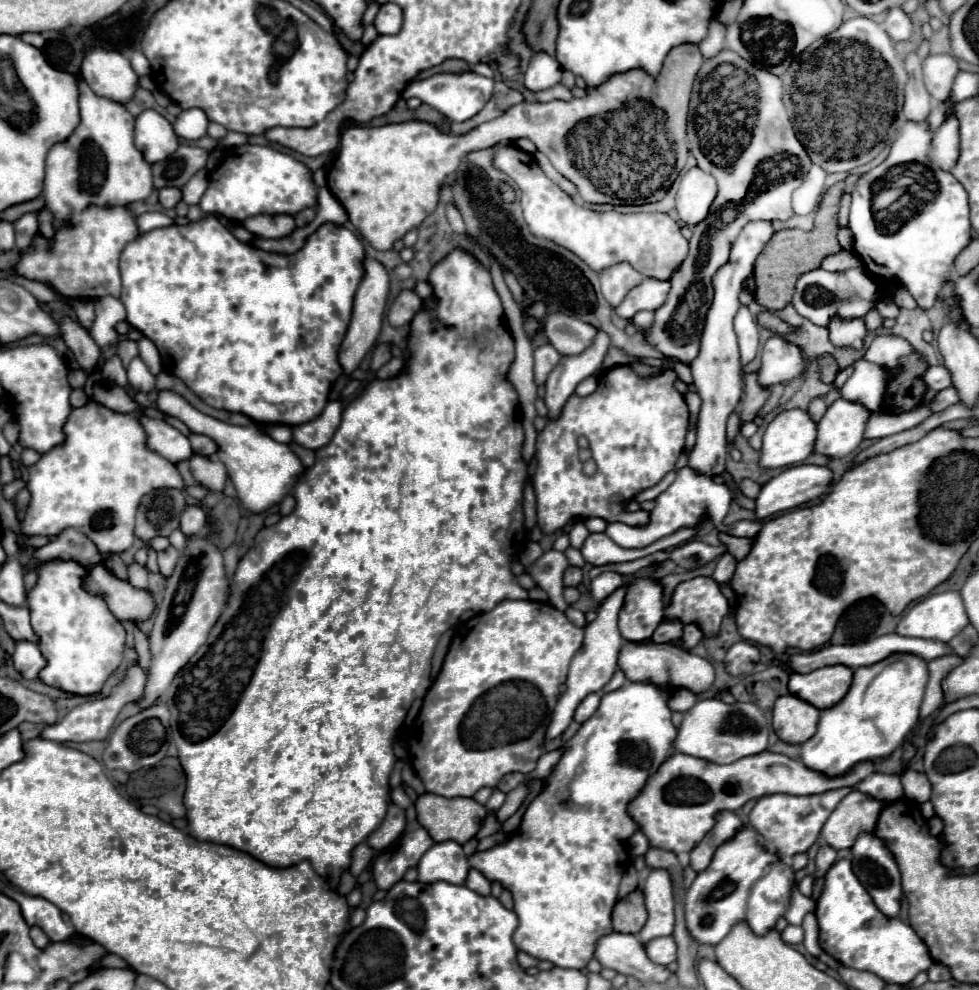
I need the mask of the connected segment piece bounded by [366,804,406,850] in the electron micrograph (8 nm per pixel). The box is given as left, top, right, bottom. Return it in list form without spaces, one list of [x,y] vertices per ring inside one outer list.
[[[396,804],[388,806],[388,814],[384,818],[384,822],[368,836],[368,846],[374,850],[382,850],[388,848],[406,828],[406,818],[404,818],[404,810],[398,808]]]

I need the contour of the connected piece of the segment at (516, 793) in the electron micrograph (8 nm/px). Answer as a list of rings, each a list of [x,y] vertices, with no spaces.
[[[526,778],[526,780],[524,780],[516,790],[512,790],[512,792],[506,794],[506,802],[504,802],[504,806],[496,812],[496,814],[498,814],[498,820],[506,820],[508,816],[512,816],[512,814],[518,810],[518,806],[524,802],[526,792],[528,792],[526,782],[528,782],[528,778]]]

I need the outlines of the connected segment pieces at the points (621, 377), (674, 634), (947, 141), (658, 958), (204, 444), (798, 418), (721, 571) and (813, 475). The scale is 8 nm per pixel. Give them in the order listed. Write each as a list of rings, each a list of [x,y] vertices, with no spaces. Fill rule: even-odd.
[[[614,366],[610,370],[606,370],[600,378],[598,378],[598,388],[594,394],[582,398],[582,396],[570,396],[570,400],[566,400],[564,408],[562,408],[562,416],[558,420],[548,420],[546,428],[538,434],[538,442],[536,442],[536,474],[534,474],[534,492],[536,492],[536,504],[538,504],[538,526],[544,534],[554,534],[560,528],[564,528],[568,522],[572,520],[588,520],[588,518],[602,518],[608,524],[612,522],[624,522],[624,524],[646,524],[646,520],[650,520],[650,512],[626,512],[626,504],[642,490],[656,486],[670,470],[674,470],[674,464],[678,460],[678,456],[684,450],[684,438],[686,438],[686,430],[688,430],[688,406],[682,398],[682,394],[674,388],[674,382],[678,380],[674,370],[664,370],[656,376],[644,378],[638,376],[632,366]]]
[[[662,622],[654,630],[654,636],[650,638],[650,642],[654,642],[654,644],[672,644],[672,642],[680,640],[680,636],[682,636],[682,624],[678,624],[678,622]]]
[[[952,116],[934,134],[932,148],[930,148],[930,162],[944,170],[950,170],[958,158],[958,142],[960,142],[958,120]]]
[[[664,936],[664,938],[654,938],[650,940],[650,944],[644,944],[646,954],[650,956],[650,960],[654,960],[654,964],[662,964],[668,966],[672,962],[676,962],[676,944],[672,936]]]
[[[190,434],[188,436],[190,440],[190,446],[196,454],[200,456],[212,456],[216,452],[216,444],[208,438],[208,436],[202,436],[202,434]]]
[[[794,408],[780,412],[764,432],[760,464],[764,468],[798,464],[814,452],[816,436],[818,426],[806,410]]]
[[[726,552],[726,554],[722,554],[722,556],[720,556],[718,566],[716,566],[716,570],[714,570],[712,578],[714,578],[718,584],[722,584],[722,582],[730,582],[730,580],[732,580],[734,570],[736,570],[736,558],[734,558],[732,554],[728,554],[728,552]]]
[[[792,466],[762,486],[756,498],[756,516],[762,520],[816,500],[830,482],[832,470],[828,466]]]

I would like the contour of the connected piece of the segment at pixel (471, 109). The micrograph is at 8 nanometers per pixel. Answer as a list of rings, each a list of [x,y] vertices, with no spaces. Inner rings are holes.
[[[464,72],[464,74],[436,74],[420,82],[410,82],[408,88],[404,90],[404,98],[420,98],[424,104],[436,108],[444,116],[448,116],[452,122],[466,122],[472,116],[476,116],[492,98],[494,94],[494,80],[478,76],[474,72]]]

